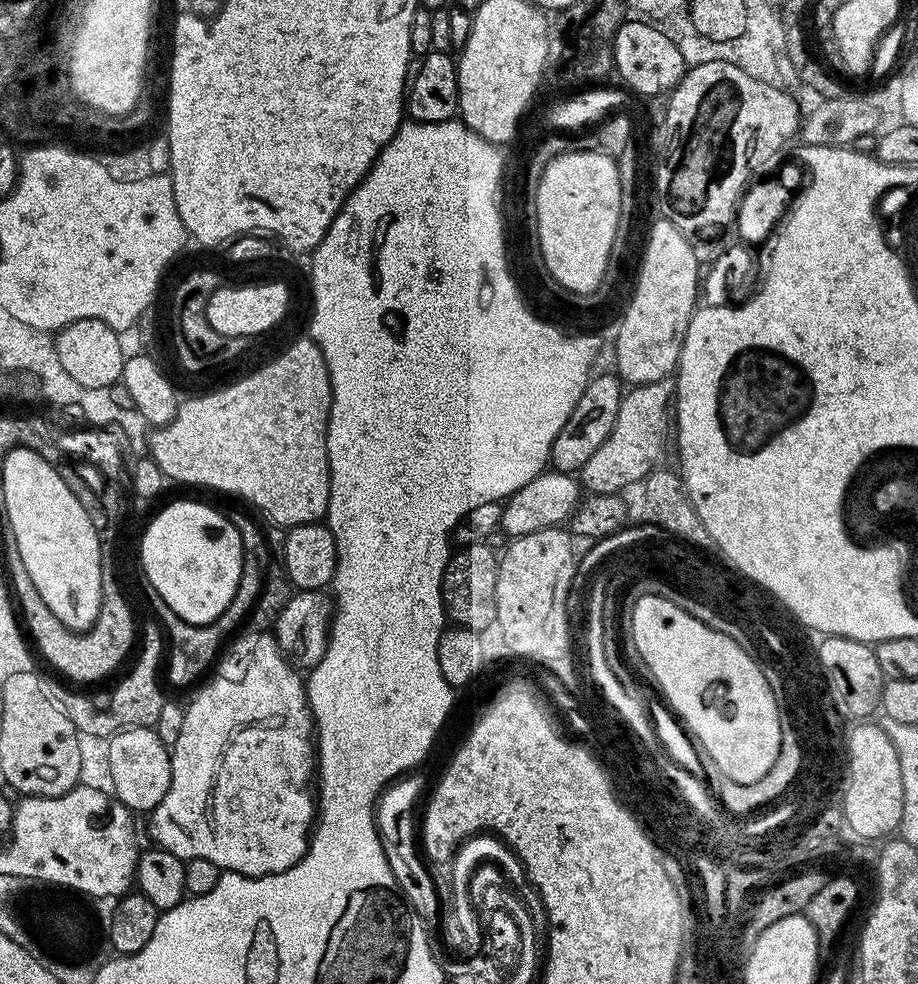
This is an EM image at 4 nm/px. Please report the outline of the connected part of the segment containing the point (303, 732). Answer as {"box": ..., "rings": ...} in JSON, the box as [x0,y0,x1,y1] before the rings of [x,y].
{"box":[150,630,318,877],"rings":[[[251,630],[245,632],[245,636],[237,635],[223,649],[211,673],[212,681],[209,684],[201,683],[200,693],[192,701],[187,701],[182,734],[178,734],[178,742],[170,746],[172,754],[170,790],[166,790],[166,798],[162,798],[162,802],[158,802],[158,806],[152,809],[150,819],[152,819],[152,836],[156,839],[153,840],[155,847],[163,848],[165,852],[174,854],[179,860],[187,862],[194,858],[203,858],[218,866],[222,872],[240,873],[248,877],[264,877],[292,869],[308,852],[310,833],[318,816],[318,804],[314,799],[314,777],[318,772],[318,753],[314,743],[314,721],[312,707],[308,704],[305,677],[293,667],[283,650],[276,645],[275,635]]]}

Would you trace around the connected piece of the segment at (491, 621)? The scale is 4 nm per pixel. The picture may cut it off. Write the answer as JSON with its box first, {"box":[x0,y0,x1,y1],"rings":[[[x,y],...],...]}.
{"box":[442,543,499,634],"rings":[[[482,543],[461,547],[449,559],[442,578],[442,602],[447,619],[453,625],[481,634],[495,625],[499,569],[497,553]]]}

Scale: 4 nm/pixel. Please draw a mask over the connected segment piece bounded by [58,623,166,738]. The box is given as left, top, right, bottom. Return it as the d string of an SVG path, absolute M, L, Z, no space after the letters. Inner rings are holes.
M155 623L143 625L142 640L146 643L139 645L135 653L136 665L113 686L112 692L96 692L93 696L75 696L72 692L59 693L58 699L64 705L66 714L74 722L76 731L79 733L94 734L111 738L125 728L151 728L158 722L158 713L162 711L166 699L166 693L160 689L162 676L156 671L162 668L162 652L156 643L162 640L162 632ZM153 624L153 625L152 625ZM156 628L157 629L156 629Z

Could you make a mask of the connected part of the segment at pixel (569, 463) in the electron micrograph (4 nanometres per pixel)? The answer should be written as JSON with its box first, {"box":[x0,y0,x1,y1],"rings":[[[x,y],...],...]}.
{"box":[550,375,622,474],"rings":[[[593,375],[588,381],[582,398],[578,398],[578,406],[570,410],[570,418],[566,418],[566,426],[558,430],[558,438],[552,443],[550,464],[555,471],[569,474],[579,473],[586,462],[590,462],[590,454],[610,438],[610,430],[614,430],[614,422],[618,418],[618,406],[622,395],[622,381],[619,375]]]}

